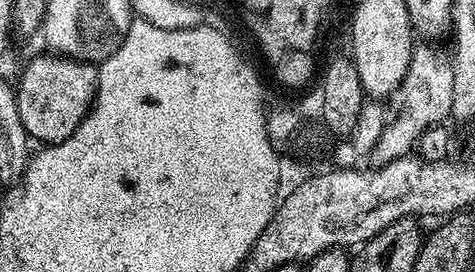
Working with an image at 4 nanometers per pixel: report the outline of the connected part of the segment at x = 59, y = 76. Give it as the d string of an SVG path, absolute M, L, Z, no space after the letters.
M51 53L36 55L24 67L18 83L16 100L18 117L26 125L29 136L37 144L61 143L82 125L82 121L96 100L98 67L95 63L81 63L79 59L65 59Z

